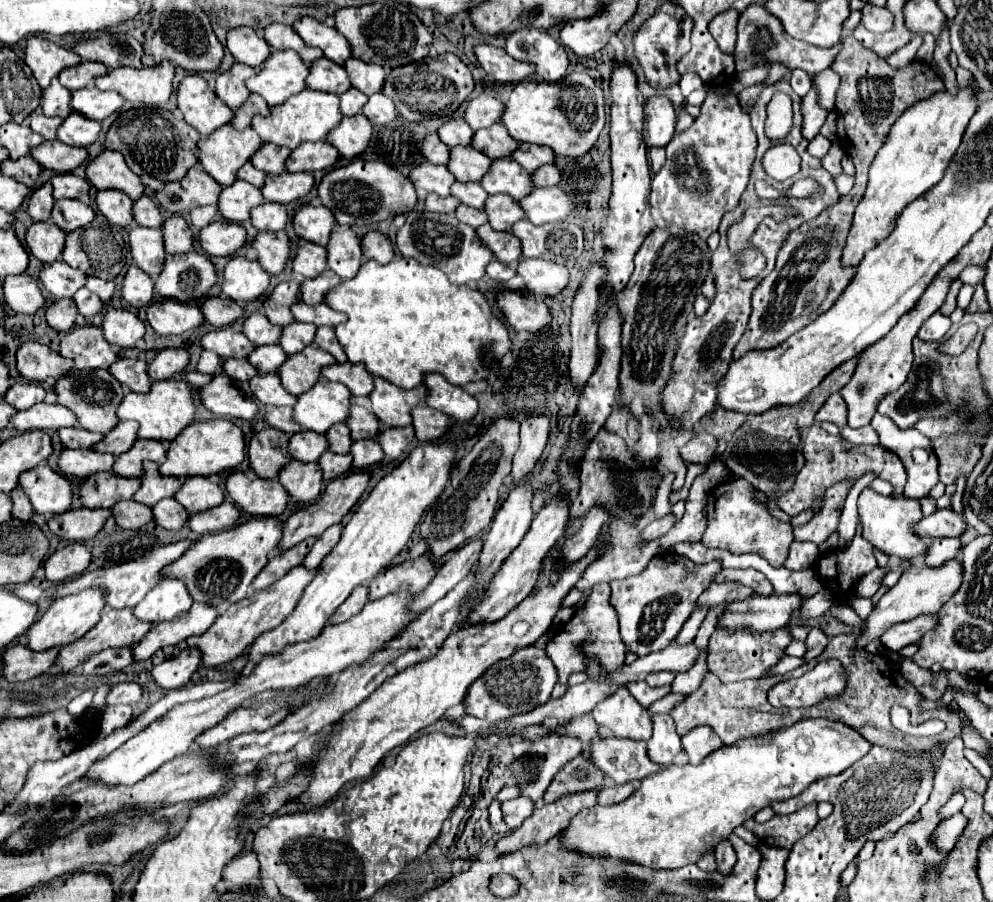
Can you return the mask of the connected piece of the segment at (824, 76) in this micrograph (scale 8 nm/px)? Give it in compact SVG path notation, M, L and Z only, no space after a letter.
M832 66L816 76L816 84L820 90L820 106L826 110L832 110L834 108L834 94L838 88L838 76L836 76L836 72L832 72Z

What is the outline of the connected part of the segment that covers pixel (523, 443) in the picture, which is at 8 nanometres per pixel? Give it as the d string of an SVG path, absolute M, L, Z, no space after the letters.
M536 414L528 416L528 420L520 426L520 448L512 460L512 476L514 480L522 480L528 472L532 472L534 464L542 456L542 450L548 442L550 432L550 416Z

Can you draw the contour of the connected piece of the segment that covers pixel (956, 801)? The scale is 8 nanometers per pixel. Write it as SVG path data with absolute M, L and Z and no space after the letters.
M955 793L952 798L940 809L940 814L944 816L944 818L950 818L954 814L957 814L961 811L963 805L965 803L965 797L962 793Z

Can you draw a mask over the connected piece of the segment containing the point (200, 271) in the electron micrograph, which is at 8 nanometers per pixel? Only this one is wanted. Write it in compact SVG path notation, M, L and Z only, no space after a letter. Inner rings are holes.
M198 252L174 254L164 258L164 268L154 282L156 292L162 298L174 298L180 302L200 300L216 282L216 268ZM184 280L184 286L182 286Z

